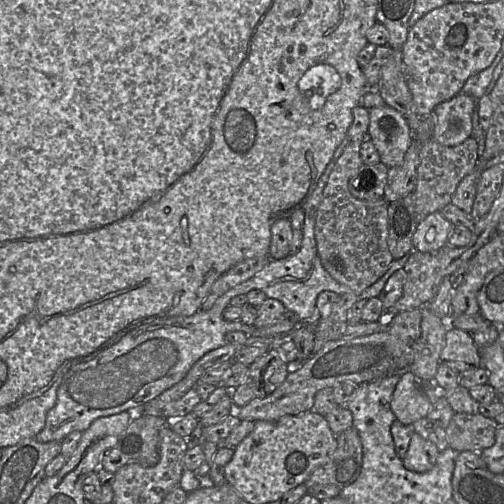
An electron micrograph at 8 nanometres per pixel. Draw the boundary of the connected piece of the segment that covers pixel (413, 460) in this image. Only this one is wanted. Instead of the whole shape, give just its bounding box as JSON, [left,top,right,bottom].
[402,432,440,473]

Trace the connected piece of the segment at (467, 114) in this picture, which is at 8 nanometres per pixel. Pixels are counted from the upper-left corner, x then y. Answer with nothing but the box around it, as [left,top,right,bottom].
[433,92,476,146]

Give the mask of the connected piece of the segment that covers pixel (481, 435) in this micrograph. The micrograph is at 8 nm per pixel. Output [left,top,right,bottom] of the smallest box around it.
[445,413,498,453]

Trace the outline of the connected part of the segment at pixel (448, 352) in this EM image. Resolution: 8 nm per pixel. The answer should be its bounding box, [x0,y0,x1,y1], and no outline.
[440,327,481,373]

